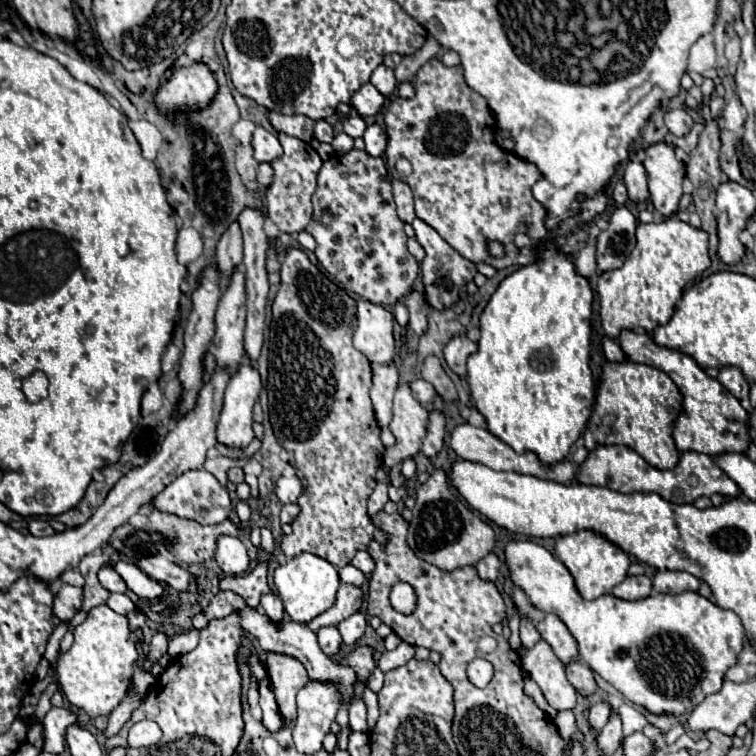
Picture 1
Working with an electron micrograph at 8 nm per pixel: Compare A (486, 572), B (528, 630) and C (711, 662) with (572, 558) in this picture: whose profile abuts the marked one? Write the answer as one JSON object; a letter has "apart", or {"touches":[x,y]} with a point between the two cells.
{"A":"apart","B":"apart","C":{"touches":[573,580]}}

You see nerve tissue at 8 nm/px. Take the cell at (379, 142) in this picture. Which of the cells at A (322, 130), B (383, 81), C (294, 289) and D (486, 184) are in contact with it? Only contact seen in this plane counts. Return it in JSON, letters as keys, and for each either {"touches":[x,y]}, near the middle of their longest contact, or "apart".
{"A":"apart","B":"apart","C":"apart","D":{"touches":[387,139]}}

